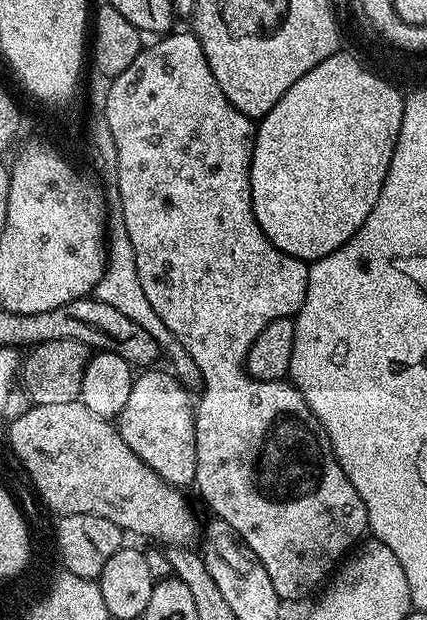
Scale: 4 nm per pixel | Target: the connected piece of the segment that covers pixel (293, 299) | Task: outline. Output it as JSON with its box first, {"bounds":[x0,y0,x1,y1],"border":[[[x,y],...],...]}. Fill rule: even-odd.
{"bounds":[106,32,368,602],"border":[[[192,32],[174,33],[167,33],[151,41],[154,43],[151,46],[149,43],[143,48],[136,56],[136,60],[132,60],[132,64],[128,64],[128,68],[120,72],[120,76],[113,78],[110,84],[106,114],[108,126],[116,142],[116,154],[119,156],[119,182],[124,204],[124,221],[135,249],[136,271],[139,273],[140,287],[144,288],[144,296],[148,298],[148,303],[152,304],[160,320],[176,334],[176,339],[180,340],[184,348],[191,353],[192,360],[196,360],[196,365],[203,376],[202,391],[194,411],[196,472],[193,485],[198,486],[198,494],[210,505],[211,512],[220,521],[227,522],[222,524],[229,527],[242,545],[257,556],[260,564],[264,564],[264,572],[268,572],[268,580],[272,580],[272,588],[276,588],[279,599],[286,601],[287,598],[288,601],[294,602],[297,598],[312,593],[314,589],[317,591],[335,573],[339,563],[355,549],[356,543],[363,537],[361,534],[365,535],[368,530],[366,509],[364,500],[360,500],[360,492],[352,488],[352,480],[344,476],[344,468],[340,468],[336,460],[328,432],[320,424],[320,420],[315,416],[301,391],[286,380],[265,382],[254,377],[246,369],[246,357],[260,332],[264,332],[264,328],[268,328],[272,320],[297,315],[299,308],[304,304],[308,288],[308,266],[301,258],[293,258],[276,249],[268,240],[268,236],[264,236],[254,215],[250,191],[250,165],[254,155],[255,119],[240,112],[230,103],[228,96],[224,96],[220,84],[216,84],[216,76],[212,76],[212,68],[208,68],[204,48],[200,48],[197,36]]]}

